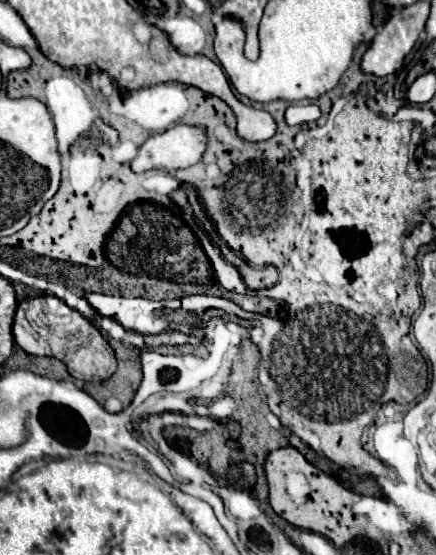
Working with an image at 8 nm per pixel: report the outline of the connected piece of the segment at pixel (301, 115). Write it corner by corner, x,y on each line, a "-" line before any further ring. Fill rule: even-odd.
291,104
287,110
285,110
285,122
289,126
295,126
295,124
303,124
303,122
313,122
309,110
305,110
305,106
297,106
297,104

